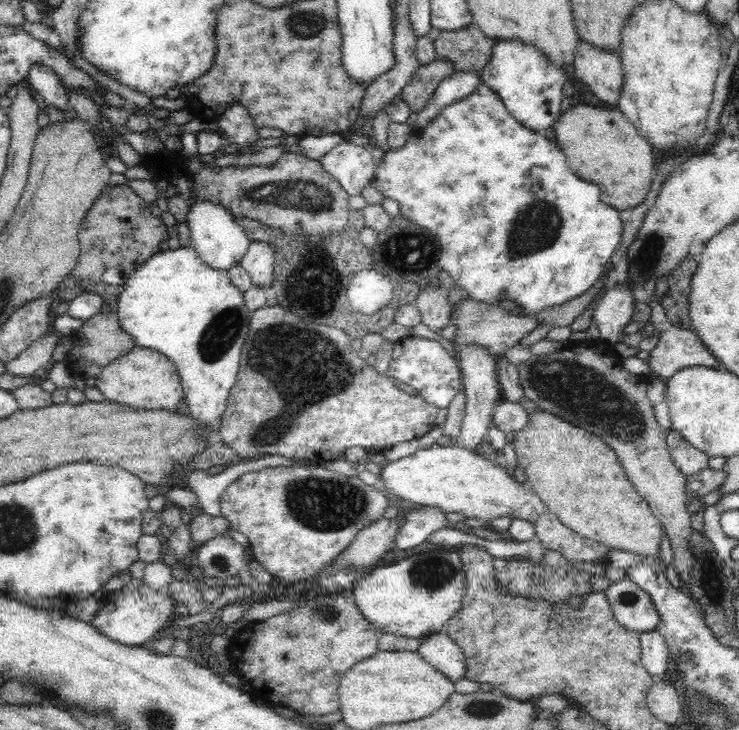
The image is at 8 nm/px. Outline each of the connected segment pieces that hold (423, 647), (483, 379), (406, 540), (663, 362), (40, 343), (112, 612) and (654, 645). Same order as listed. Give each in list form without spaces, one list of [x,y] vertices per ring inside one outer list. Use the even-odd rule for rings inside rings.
[[[445,630],[423,637],[417,651],[428,664],[453,683],[465,678],[466,661],[463,650],[450,639]]]
[[[474,345],[457,348],[457,356],[461,368],[463,391],[466,395],[466,410],[458,440],[460,446],[478,455],[482,454],[487,446],[484,440],[491,426],[492,410],[495,409],[496,400],[498,400],[497,359],[492,357],[492,353],[484,350],[484,347],[474,347]]]
[[[414,506],[403,513],[404,524],[400,526],[395,539],[395,549],[408,550],[423,544],[432,533],[444,528],[454,528],[447,519],[447,513],[436,506]]]
[[[652,302],[651,316],[647,320],[647,324],[650,331],[656,333],[656,346],[648,351],[648,358],[646,363],[650,368],[650,374],[656,376],[656,378],[670,378],[673,374],[676,374],[683,368],[690,367],[712,367],[713,369],[721,369],[721,364],[714,359],[714,356],[708,352],[708,349],[702,345],[702,341],[697,338],[694,331],[683,330],[673,326],[668,320],[668,317],[662,308]]]
[[[51,332],[24,348],[16,358],[4,363],[6,373],[30,377],[38,368],[47,368],[52,363],[52,350],[60,336]]]
[[[133,579],[119,590],[108,592],[98,604],[89,623],[110,640],[131,647],[141,647],[150,638],[155,638],[165,628],[176,605],[168,588],[155,589],[142,580]]]
[[[658,630],[639,633],[641,644],[641,661],[646,671],[656,680],[665,680],[671,669],[669,646]]]

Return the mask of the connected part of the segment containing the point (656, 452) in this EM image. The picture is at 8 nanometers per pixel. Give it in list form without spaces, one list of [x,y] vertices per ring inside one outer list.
[[[566,339],[564,349],[560,352],[532,356],[529,361],[522,363],[517,369],[525,396],[534,400],[538,404],[539,410],[556,415],[560,420],[599,436],[618,455],[626,476],[635,486],[639,495],[649,504],[654,516],[659,520],[663,533],[670,541],[674,558],[670,566],[676,568],[685,590],[687,584],[692,581],[692,566],[694,566],[694,557],[692,557],[692,533],[694,530],[690,522],[691,514],[686,509],[685,482],[687,476],[682,474],[672,462],[665,441],[665,429],[656,422],[652,403],[646,397],[646,384],[640,382],[638,375],[628,373],[622,367],[622,361],[613,352],[613,345],[602,339],[595,341]]]

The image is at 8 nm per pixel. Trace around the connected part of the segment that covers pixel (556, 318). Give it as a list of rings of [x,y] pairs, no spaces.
[[[598,281],[592,285],[590,290],[584,292],[583,295],[577,296],[575,299],[569,300],[567,303],[561,304],[558,307],[545,308],[544,311],[534,314],[536,328],[527,336],[518,340],[518,344],[522,347],[530,348],[536,341],[548,339],[550,330],[562,326],[569,327],[574,322],[574,319],[579,314],[582,314],[584,308],[588,306],[588,303],[602,287],[602,282]]]

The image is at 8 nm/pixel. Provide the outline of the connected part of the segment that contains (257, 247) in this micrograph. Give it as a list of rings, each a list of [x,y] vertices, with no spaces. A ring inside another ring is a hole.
[[[251,237],[248,250],[241,256],[239,265],[249,272],[254,286],[270,288],[273,283],[274,261],[272,247],[262,240]]]

